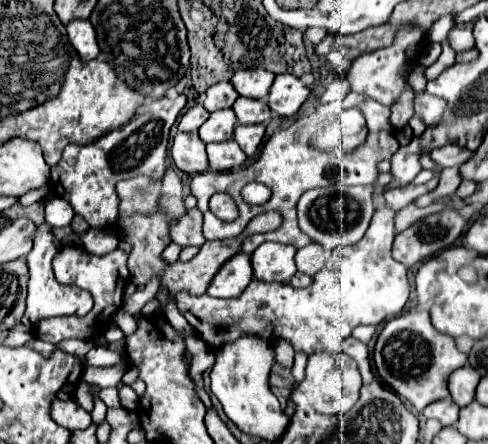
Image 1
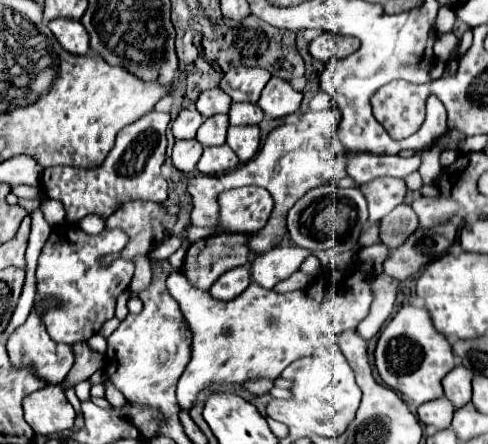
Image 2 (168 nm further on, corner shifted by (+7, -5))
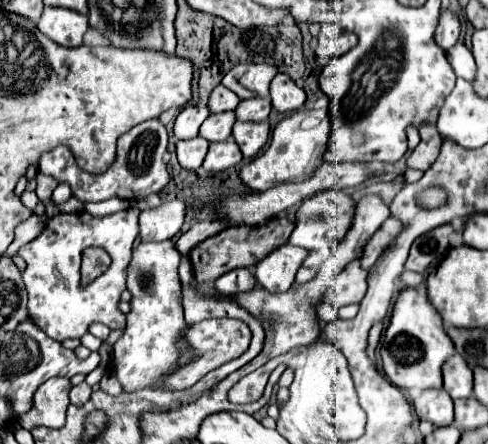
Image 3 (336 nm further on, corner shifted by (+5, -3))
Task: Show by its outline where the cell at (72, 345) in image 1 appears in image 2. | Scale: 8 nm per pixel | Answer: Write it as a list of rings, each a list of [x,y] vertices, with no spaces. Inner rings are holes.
[[[29,313],[27,321],[13,331],[13,335],[7,339],[7,353],[13,367],[27,367],[33,369],[35,377],[41,377],[47,383],[61,383],[65,381],[69,369],[73,367],[73,351],[70,345],[55,343],[41,323],[41,317],[37,313]]]

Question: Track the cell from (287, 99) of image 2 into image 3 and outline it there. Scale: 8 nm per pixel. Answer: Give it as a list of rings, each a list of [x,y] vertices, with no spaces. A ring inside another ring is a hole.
[[[283,73],[275,75],[269,91],[271,91],[271,105],[279,113],[297,111],[305,103],[305,91],[297,87],[289,75]]]

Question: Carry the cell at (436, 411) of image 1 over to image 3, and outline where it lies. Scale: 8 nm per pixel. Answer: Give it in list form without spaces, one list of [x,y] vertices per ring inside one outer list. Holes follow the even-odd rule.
[[[445,389],[423,391],[417,399],[413,399],[413,405],[419,419],[431,421],[437,427],[453,423],[453,399]]]

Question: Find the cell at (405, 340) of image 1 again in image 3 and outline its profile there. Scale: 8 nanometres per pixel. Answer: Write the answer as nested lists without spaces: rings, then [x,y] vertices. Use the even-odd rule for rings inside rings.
[[[405,287],[395,305],[391,323],[381,337],[381,361],[385,377],[403,391],[419,393],[425,389],[441,389],[443,363],[455,353],[451,339],[447,337],[439,313],[431,307],[425,293],[419,293],[415,287]]]

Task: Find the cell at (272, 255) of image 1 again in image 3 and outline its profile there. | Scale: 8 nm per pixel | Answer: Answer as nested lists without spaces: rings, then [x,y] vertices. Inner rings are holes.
[[[291,243],[277,247],[275,251],[271,251],[265,259],[261,259],[255,265],[253,271],[255,271],[257,281],[261,283],[261,287],[265,287],[271,293],[289,291],[295,281],[297,269],[301,267],[301,263],[305,261],[305,257],[312,250],[305,249],[305,247],[295,247]]]

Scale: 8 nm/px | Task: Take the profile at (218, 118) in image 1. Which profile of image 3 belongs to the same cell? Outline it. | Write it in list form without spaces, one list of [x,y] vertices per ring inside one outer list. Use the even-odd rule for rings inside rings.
[[[225,111],[225,113],[215,113],[205,119],[205,123],[199,129],[199,135],[205,137],[207,141],[225,141],[231,137],[231,127],[235,123],[235,113]]]

